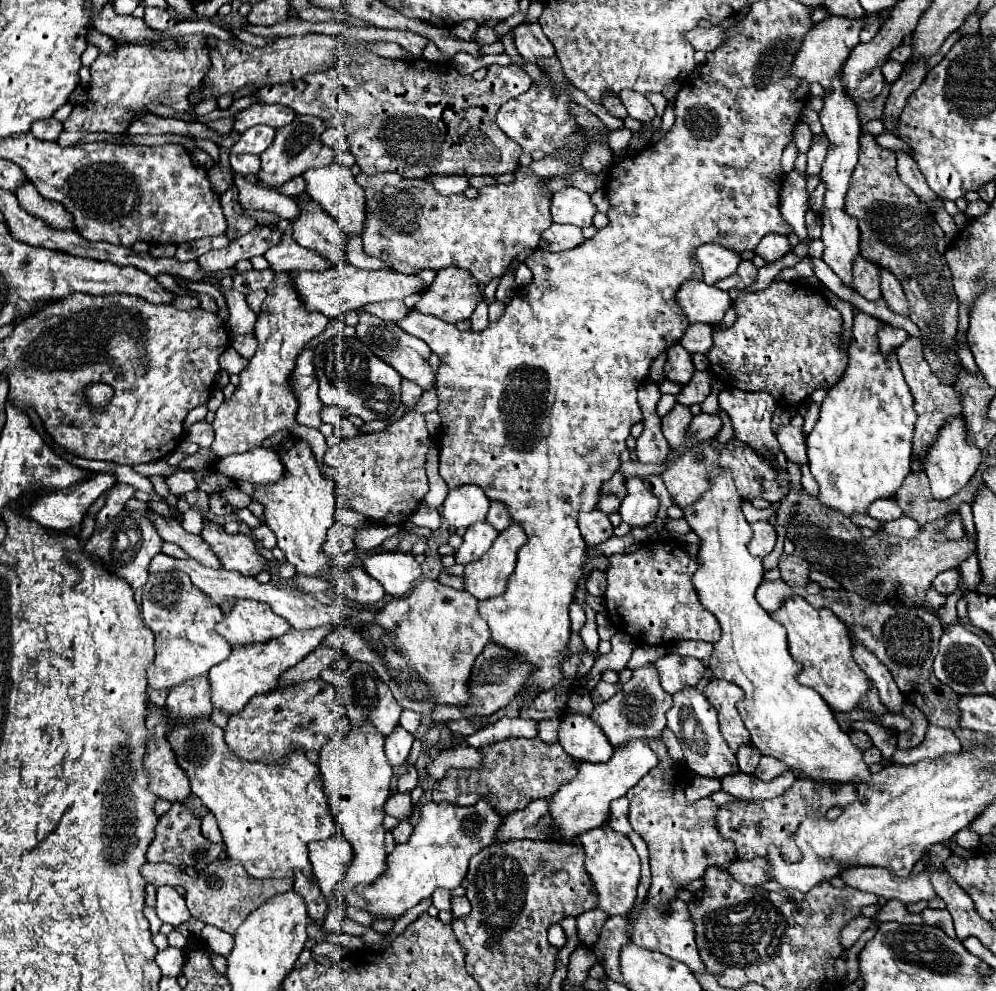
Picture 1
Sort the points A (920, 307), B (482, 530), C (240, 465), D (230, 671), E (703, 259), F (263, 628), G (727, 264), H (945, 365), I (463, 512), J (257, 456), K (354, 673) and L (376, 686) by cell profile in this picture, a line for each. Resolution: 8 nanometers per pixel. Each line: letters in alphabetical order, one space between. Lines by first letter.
A H
B
C J
D
E G
F
I
K L

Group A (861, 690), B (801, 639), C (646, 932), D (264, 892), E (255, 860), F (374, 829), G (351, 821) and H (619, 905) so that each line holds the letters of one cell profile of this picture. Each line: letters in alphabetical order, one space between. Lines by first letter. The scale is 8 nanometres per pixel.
A B
C
D
E
F G
H

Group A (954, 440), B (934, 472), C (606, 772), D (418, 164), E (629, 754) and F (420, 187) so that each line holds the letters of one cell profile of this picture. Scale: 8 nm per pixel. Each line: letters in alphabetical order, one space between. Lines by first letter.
A B
C E
D
F

